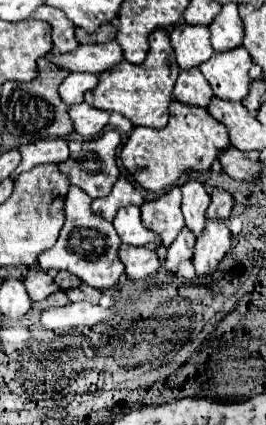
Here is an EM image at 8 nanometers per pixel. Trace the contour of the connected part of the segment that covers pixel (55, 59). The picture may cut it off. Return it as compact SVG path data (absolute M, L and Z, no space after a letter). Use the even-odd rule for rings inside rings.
M115 41L103 43L103 45L79 45L71 53L51 51L45 55L45 59L67 71L87 71L87 73L99 73L99 71L105 71L105 67L111 67L123 61L121 49L117 47Z

